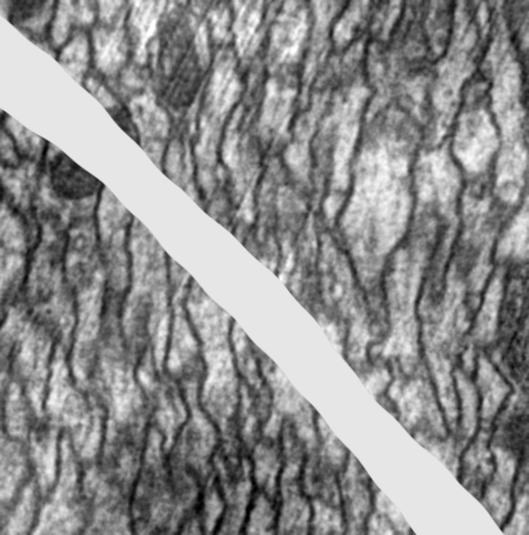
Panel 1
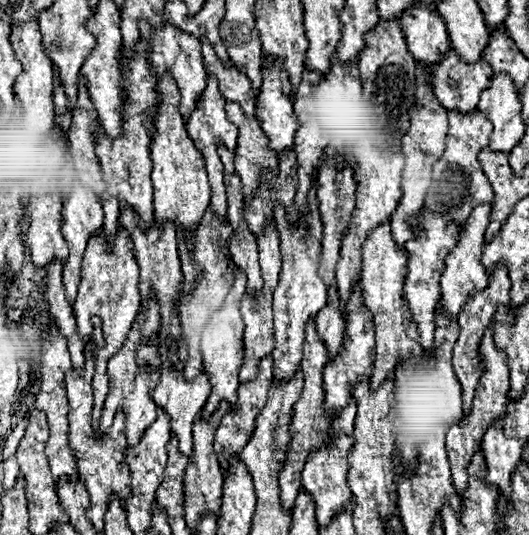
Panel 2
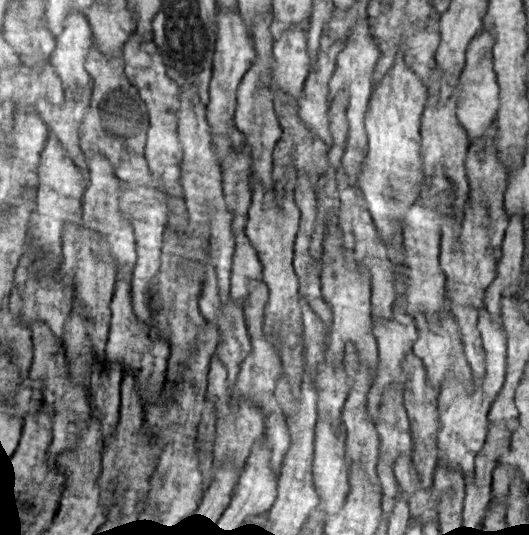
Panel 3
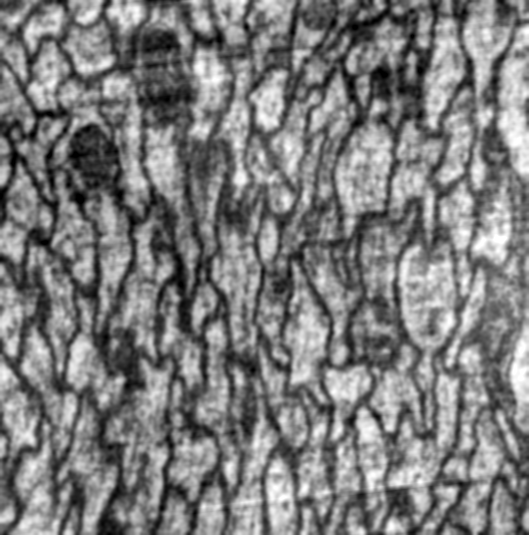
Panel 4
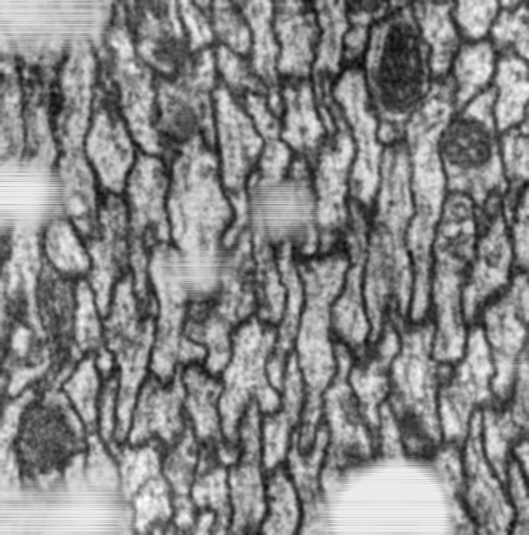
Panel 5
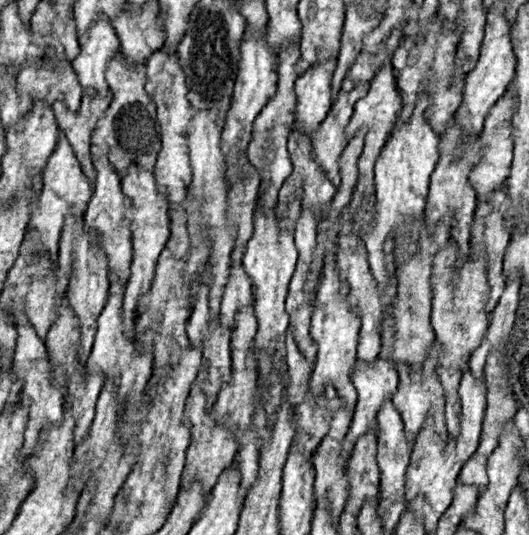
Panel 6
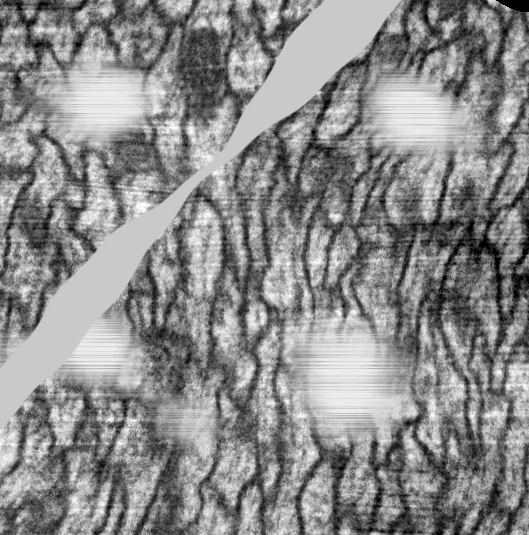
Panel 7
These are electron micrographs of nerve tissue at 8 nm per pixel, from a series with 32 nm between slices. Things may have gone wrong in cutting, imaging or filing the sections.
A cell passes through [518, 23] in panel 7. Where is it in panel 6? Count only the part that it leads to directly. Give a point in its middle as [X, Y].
[490, 81]

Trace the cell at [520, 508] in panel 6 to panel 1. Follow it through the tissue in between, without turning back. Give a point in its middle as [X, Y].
[525, 526]

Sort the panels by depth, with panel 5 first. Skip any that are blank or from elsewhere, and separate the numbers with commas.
5, 1, 3, 6, 4, 2, 7

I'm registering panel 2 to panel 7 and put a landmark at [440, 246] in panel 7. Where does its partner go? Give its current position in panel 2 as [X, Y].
[146, 233]

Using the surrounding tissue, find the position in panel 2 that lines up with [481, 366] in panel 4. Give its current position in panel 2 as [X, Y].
[47, 372]

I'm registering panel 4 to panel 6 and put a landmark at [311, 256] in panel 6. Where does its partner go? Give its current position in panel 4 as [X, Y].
[277, 268]

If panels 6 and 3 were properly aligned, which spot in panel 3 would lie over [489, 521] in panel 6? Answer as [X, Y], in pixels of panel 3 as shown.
[525, 452]

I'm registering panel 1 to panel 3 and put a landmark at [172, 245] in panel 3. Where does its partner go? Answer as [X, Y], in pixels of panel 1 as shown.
[111, 312]

